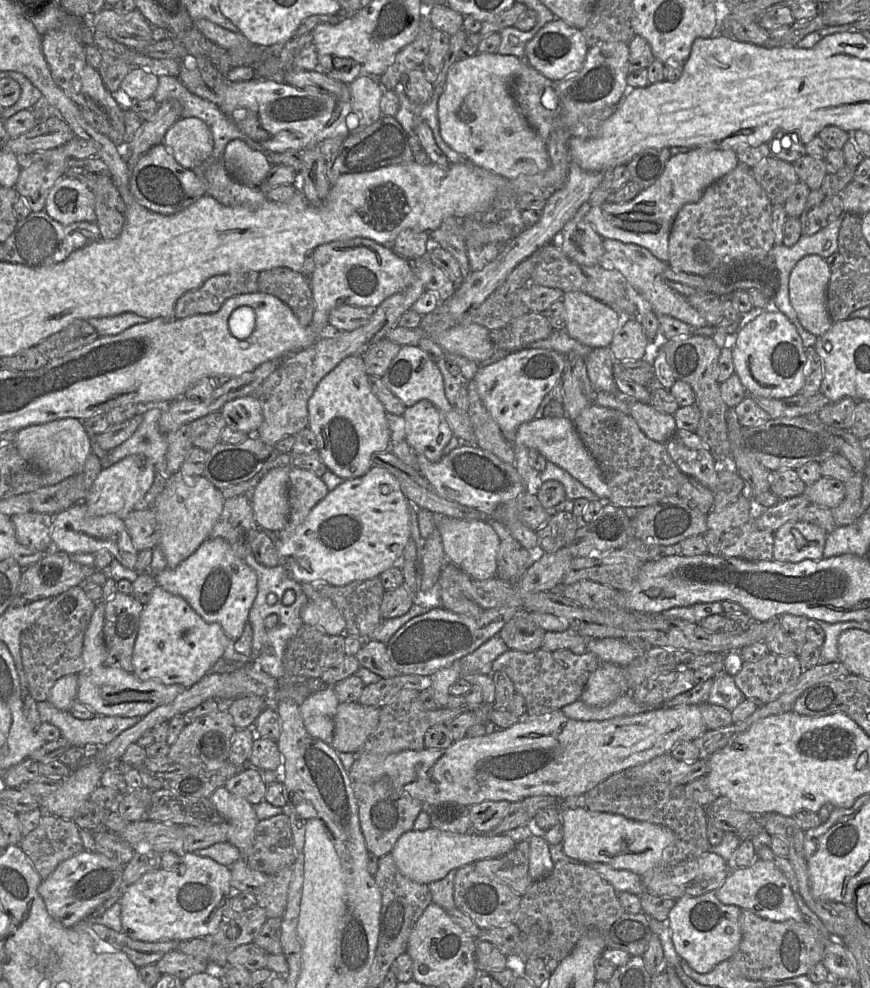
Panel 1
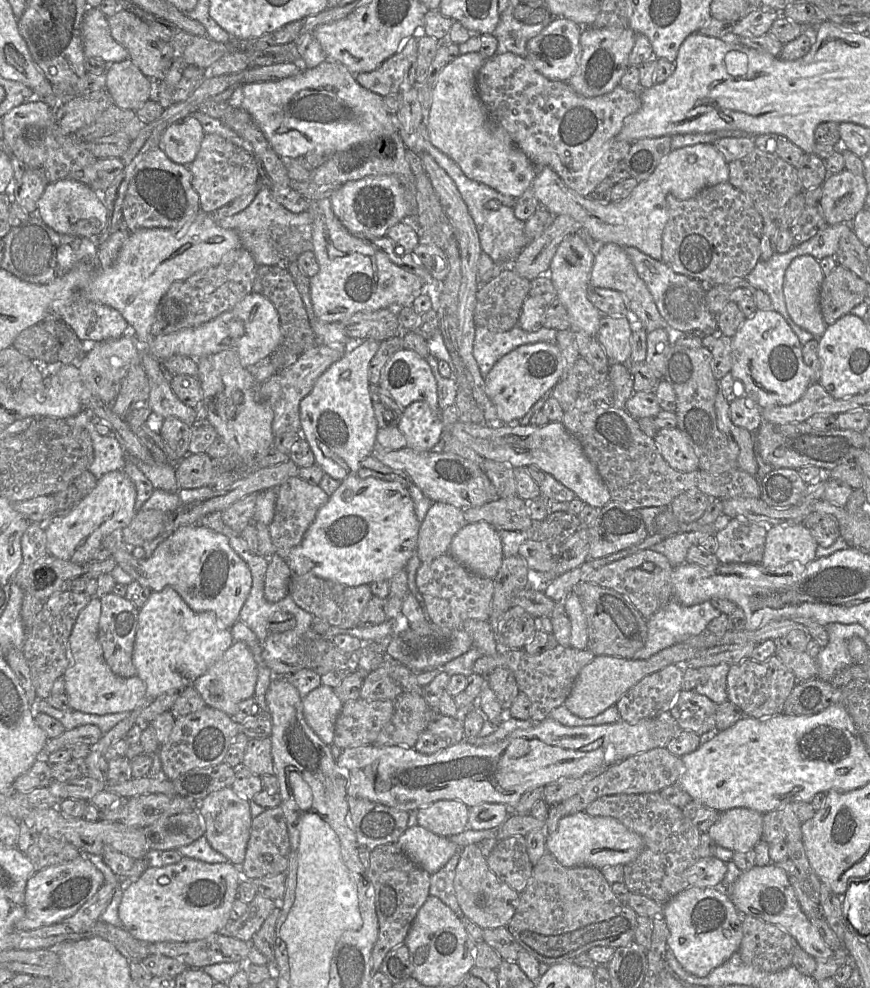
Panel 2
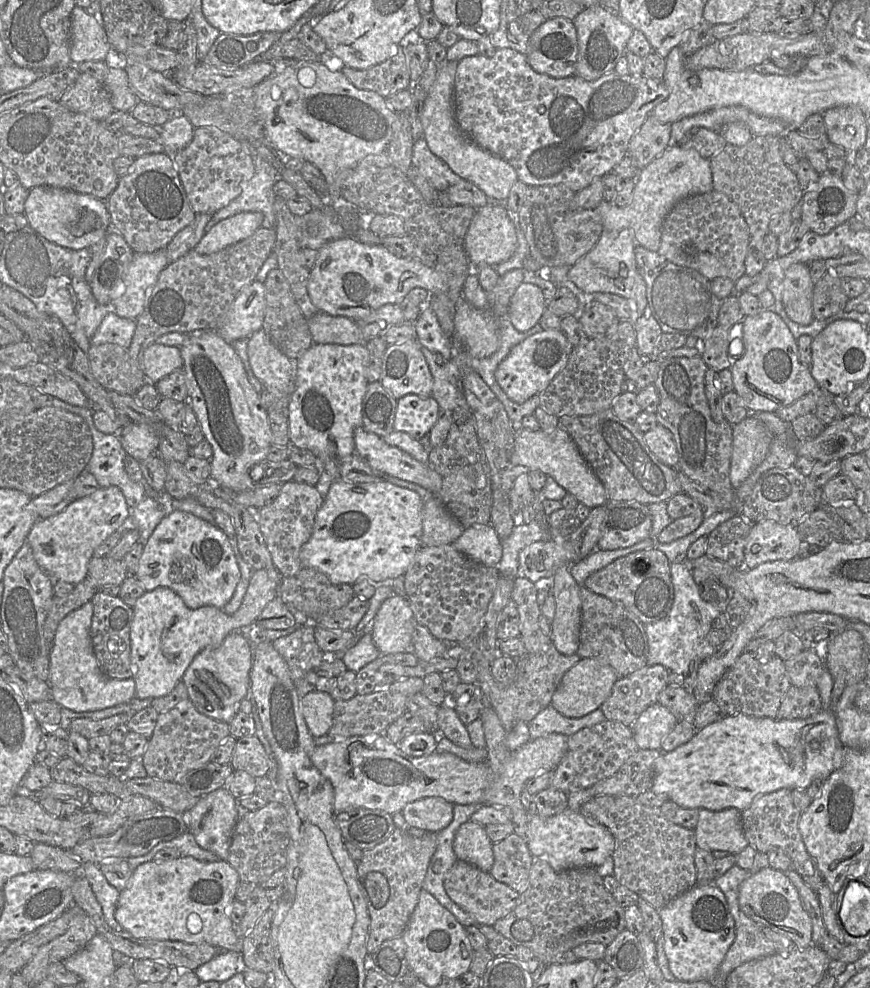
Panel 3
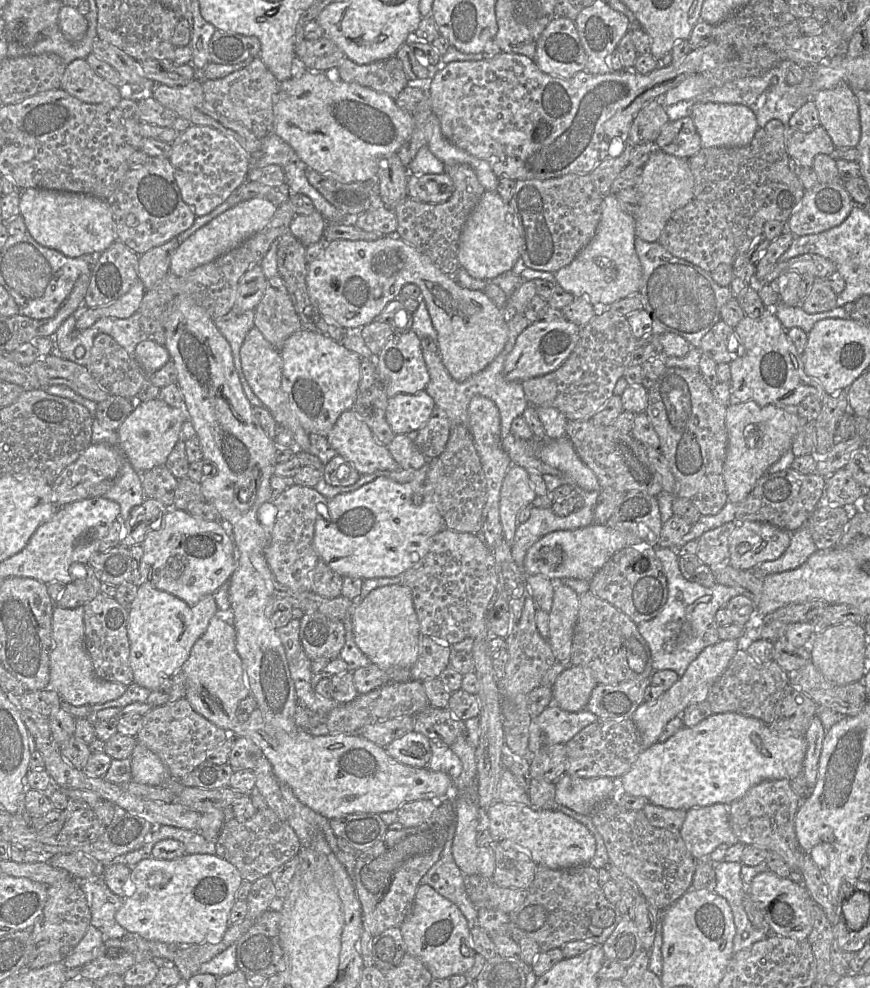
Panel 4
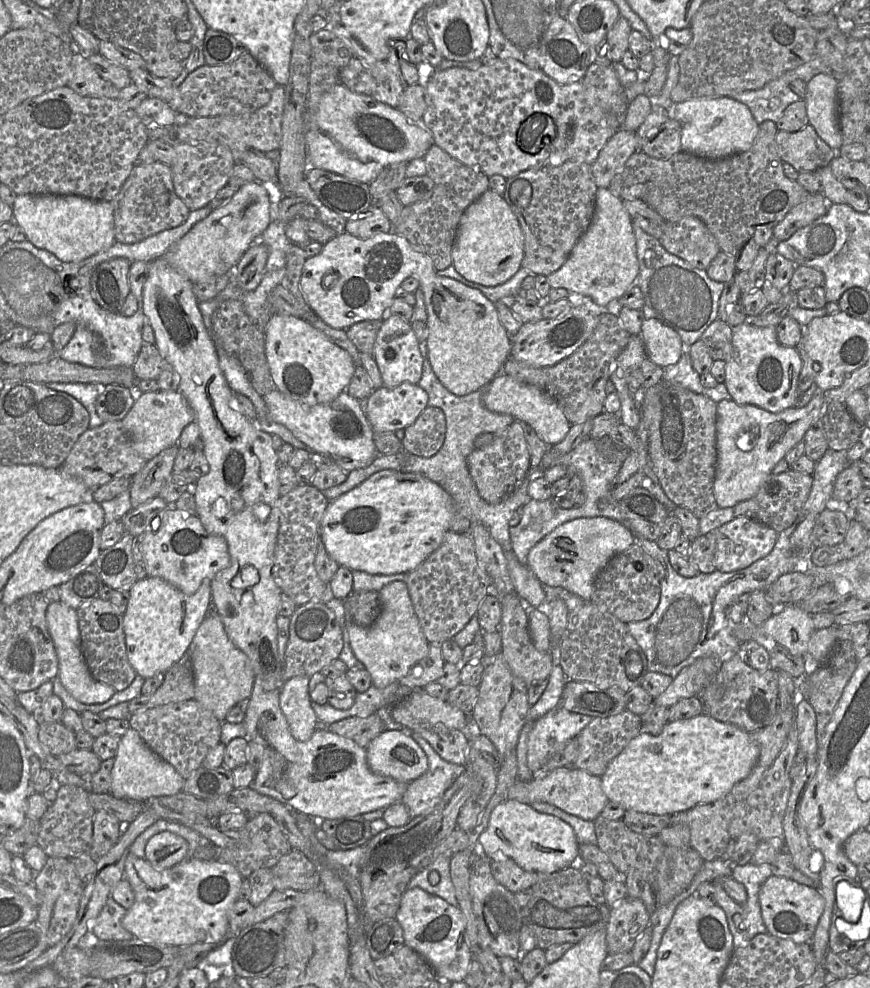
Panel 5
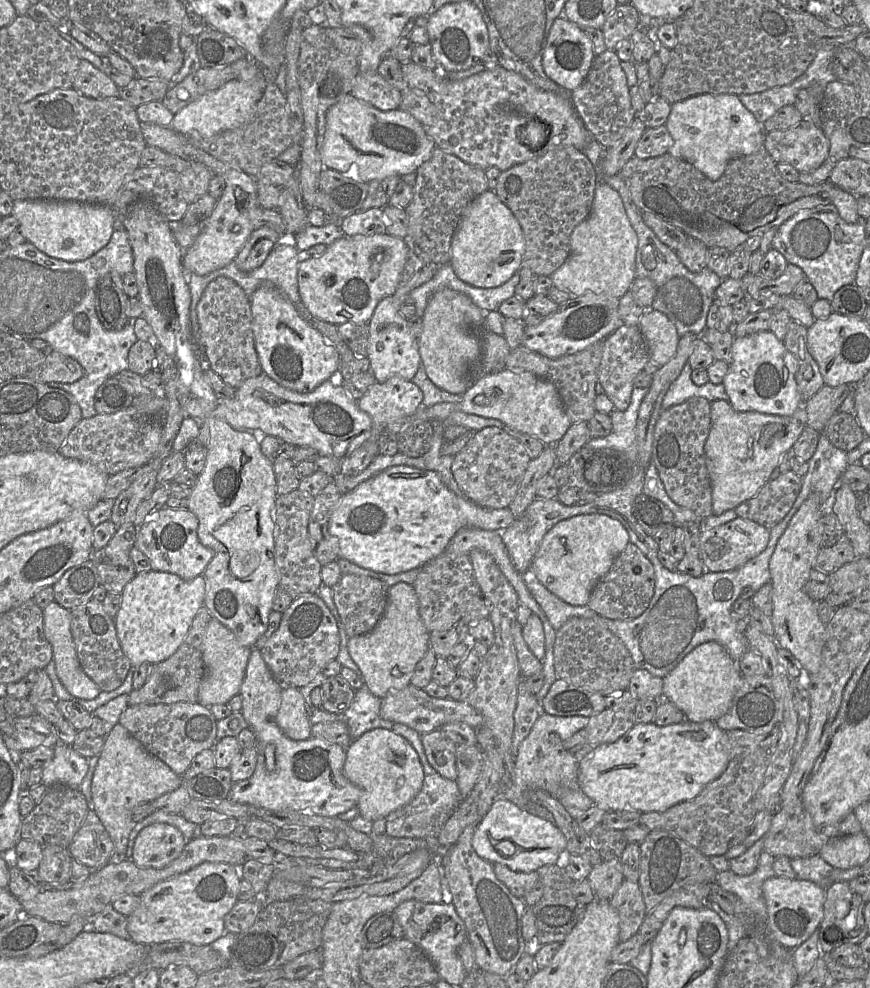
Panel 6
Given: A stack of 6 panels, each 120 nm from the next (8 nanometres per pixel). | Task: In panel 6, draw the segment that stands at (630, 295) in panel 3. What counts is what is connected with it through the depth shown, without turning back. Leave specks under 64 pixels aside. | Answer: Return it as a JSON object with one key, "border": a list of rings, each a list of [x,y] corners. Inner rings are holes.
{"border":[[[597,181],[590,213],[570,235],[570,254],[550,276],[553,286],[575,296],[593,292],[619,299],[636,278],[636,249],[637,235],[619,193],[605,182]]]}

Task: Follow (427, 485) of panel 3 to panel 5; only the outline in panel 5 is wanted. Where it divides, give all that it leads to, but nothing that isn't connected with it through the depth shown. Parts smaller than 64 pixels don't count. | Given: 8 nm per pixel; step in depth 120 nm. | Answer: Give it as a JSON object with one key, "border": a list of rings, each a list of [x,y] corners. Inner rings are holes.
{"border":[[[276,388],[263,399],[274,422],[287,427],[310,451],[325,456],[346,472],[367,467],[378,455],[375,433],[364,413],[364,405],[347,391],[328,404],[313,406],[301,404]]]}

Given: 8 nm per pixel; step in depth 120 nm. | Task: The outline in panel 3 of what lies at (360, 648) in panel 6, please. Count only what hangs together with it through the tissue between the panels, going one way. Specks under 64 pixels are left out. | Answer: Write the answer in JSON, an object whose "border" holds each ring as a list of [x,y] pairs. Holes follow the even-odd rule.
{"border":[[[398,594],[387,598],[372,624],[371,635],[381,655],[412,651],[414,613],[409,601]]]}

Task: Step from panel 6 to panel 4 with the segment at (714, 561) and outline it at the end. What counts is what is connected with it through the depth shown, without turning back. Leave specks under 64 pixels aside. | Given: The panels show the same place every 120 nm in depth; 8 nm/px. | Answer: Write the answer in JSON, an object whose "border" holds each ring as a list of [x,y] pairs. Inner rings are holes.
{"border":[[[760,521],[737,522],[729,536],[729,565],[739,570],[751,570],[763,562],[778,559],[788,548],[791,533]]]}

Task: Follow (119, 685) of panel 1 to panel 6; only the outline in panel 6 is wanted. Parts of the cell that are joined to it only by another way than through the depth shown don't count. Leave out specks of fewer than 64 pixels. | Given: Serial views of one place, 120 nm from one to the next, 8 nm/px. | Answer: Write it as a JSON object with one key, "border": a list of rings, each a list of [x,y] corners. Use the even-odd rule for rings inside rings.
{"border":[[[52,601],[45,609],[44,633],[52,645],[57,676],[66,690],[84,700],[96,698],[101,690],[83,671],[71,631],[71,611]]]}

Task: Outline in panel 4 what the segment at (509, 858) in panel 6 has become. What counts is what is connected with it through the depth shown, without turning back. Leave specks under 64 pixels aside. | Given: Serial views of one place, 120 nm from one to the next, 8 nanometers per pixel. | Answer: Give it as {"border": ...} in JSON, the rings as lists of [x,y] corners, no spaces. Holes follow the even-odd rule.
{"border":[[[494,802],[486,811],[488,828],[495,841],[510,840],[526,851],[538,865],[562,869],[588,865],[596,852],[596,841],[586,826],[556,810],[531,808],[522,804]]]}

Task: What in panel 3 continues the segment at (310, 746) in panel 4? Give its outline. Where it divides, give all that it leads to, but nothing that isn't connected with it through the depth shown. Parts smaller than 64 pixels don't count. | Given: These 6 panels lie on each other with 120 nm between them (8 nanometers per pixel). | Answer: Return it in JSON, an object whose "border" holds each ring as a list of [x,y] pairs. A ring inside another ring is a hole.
{"border":[[[552,733],[545,737],[530,739],[518,750],[511,753],[501,774],[492,772],[486,762],[468,762],[451,753],[434,752],[423,757],[409,757],[402,753],[397,744],[384,735],[371,734],[335,740],[316,746],[310,754],[312,764],[328,779],[334,789],[334,815],[355,808],[381,810],[387,814],[401,812],[407,805],[425,798],[441,798],[452,804],[480,804],[504,807],[512,813],[515,832],[527,843],[528,812],[521,803],[520,795],[526,782],[540,772],[553,770],[558,766],[567,751],[568,737]]]}

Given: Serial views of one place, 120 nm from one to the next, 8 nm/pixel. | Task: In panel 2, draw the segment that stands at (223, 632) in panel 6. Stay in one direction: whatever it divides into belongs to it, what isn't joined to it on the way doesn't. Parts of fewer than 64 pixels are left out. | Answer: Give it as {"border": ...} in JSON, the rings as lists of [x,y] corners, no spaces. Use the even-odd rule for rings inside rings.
{"border":[[[237,641],[232,643],[206,673],[194,681],[193,687],[200,693],[206,706],[233,716],[240,702],[254,696],[256,680],[257,667],[253,654],[245,643]]]}

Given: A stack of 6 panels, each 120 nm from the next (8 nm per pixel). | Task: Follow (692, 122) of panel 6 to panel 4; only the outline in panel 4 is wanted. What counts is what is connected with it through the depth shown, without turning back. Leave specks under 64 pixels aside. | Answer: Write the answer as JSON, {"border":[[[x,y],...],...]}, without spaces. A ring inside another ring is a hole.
{"border":[[[692,103],[689,116],[700,136],[702,148],[747,146],[758,129],[754,112],[742,104]]]}

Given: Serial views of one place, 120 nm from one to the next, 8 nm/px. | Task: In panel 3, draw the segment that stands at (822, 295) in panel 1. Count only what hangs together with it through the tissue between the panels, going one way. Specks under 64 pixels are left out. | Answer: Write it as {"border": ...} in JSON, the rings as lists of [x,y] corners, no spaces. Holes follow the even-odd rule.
{"border":[[[808,264],[789,266],[782,282],[782,303],[789,318],[800,325],[809,325],[814,320],[813,289]]]}

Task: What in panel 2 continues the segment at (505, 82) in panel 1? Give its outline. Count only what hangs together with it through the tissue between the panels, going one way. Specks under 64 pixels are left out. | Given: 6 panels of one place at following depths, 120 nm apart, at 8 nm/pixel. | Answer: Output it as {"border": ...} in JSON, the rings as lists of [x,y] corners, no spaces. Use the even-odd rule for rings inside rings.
{"border":[[[479,51],[461,54],[443,68],[432,91],[426,127],[431,144],[450,157],[469,179],[518,198],[531,187],[538,168],[492,121],[478,97],[476,76],[486,59]]]}

